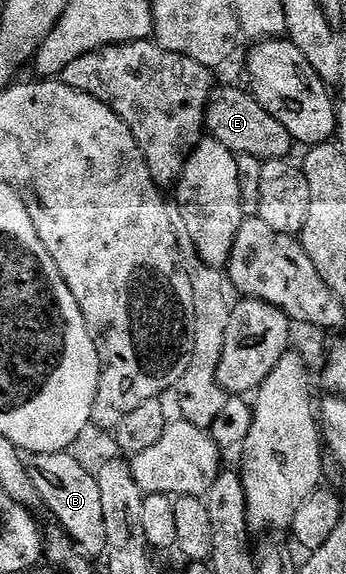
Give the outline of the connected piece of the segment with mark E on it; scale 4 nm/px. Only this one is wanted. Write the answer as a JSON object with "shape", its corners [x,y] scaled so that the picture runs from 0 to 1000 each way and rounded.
{"shape":[[[645,152],[618,160],[598,181],[592,228],[607,240],[639,246],[682,274],[717,270],[754,279],[829,277],[838,272],[847,244],[835,225],[801,211],[737,174],[723,157],[691,152]]]}

